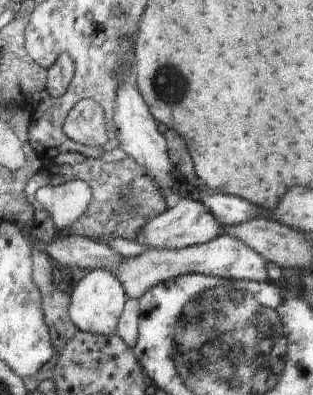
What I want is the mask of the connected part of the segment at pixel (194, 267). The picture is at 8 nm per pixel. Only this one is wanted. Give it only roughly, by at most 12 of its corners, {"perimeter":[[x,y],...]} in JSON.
{"perimeter":[[230,235],[125,257],[131,299],[198,273],[272,283],[266,260]]}

